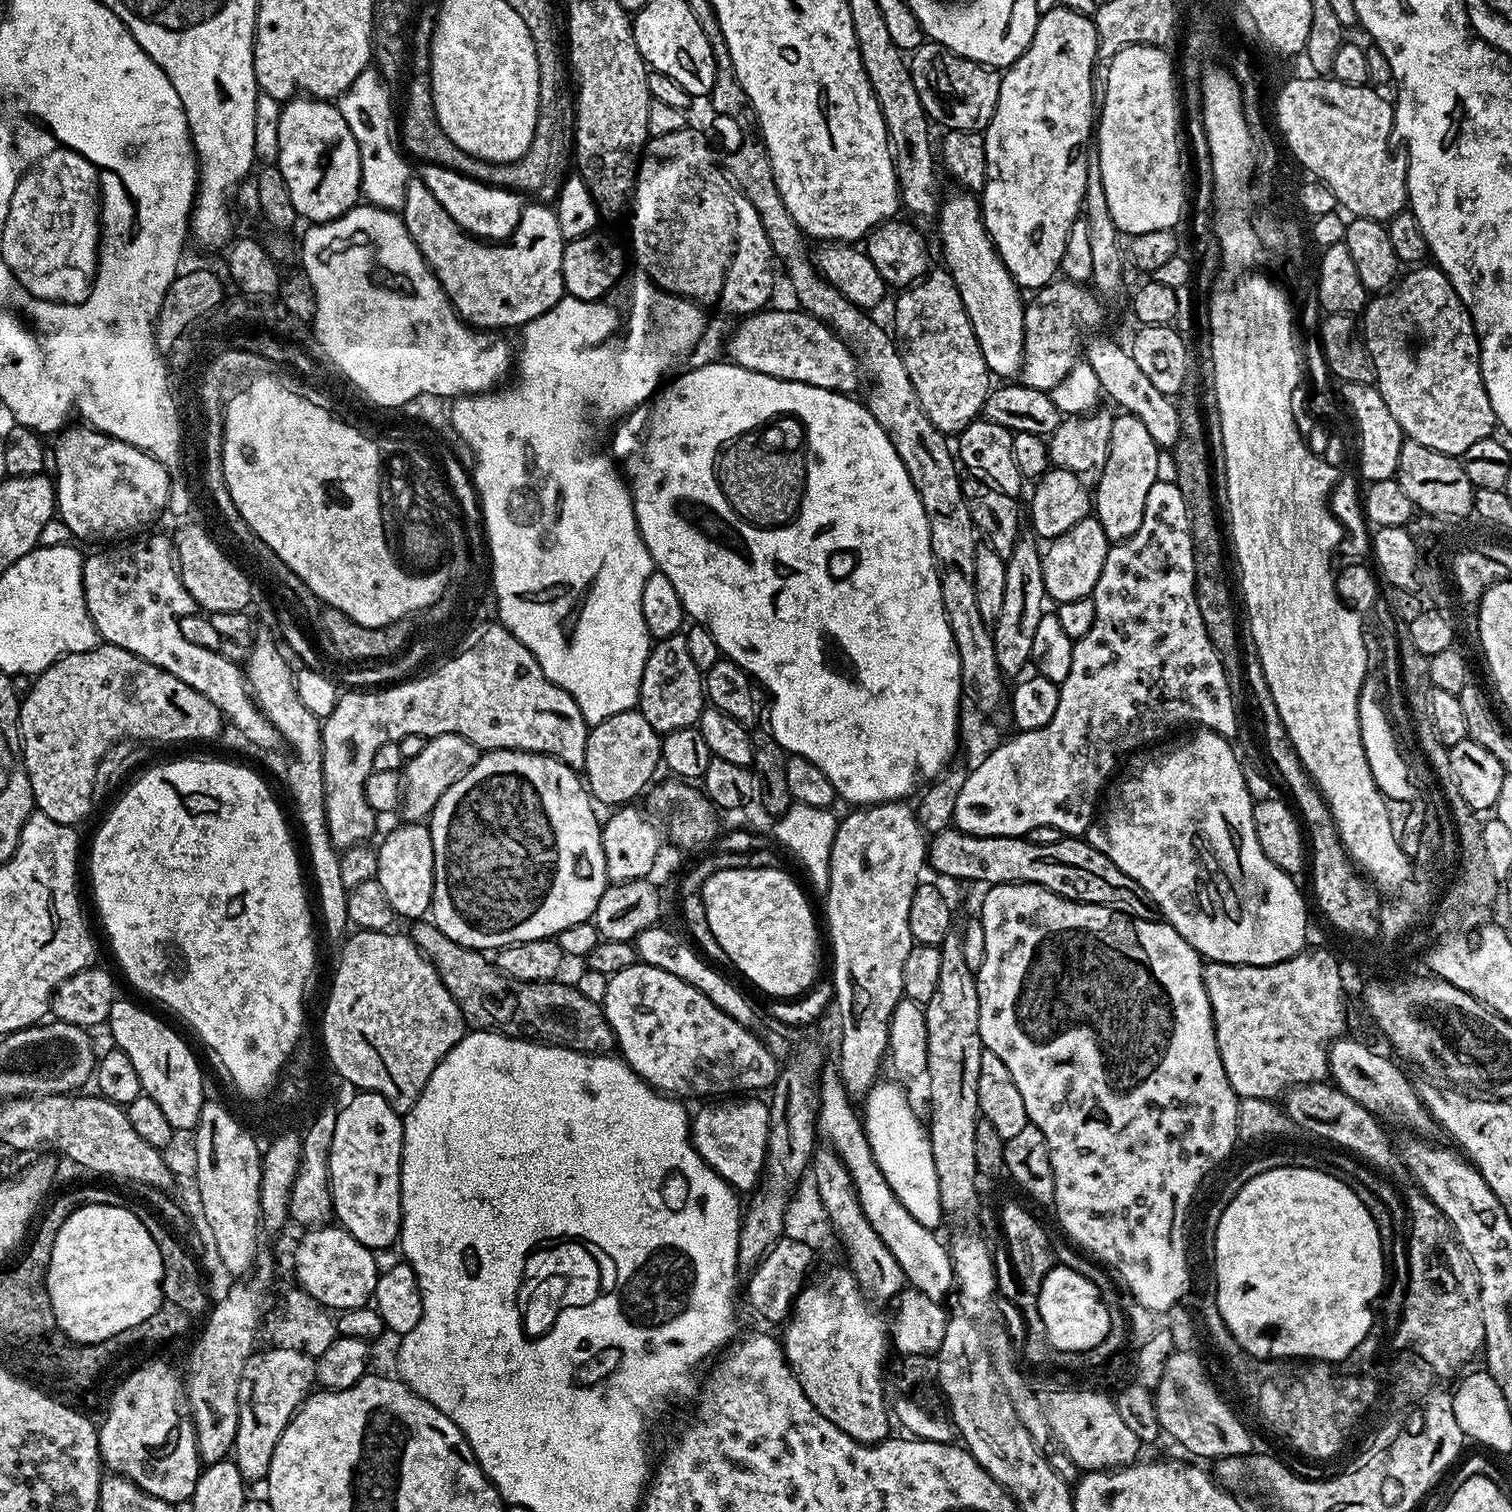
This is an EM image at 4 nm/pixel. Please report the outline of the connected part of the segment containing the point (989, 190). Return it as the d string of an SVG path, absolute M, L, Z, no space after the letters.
M1057 6L1037 19L1030 46L1000 77L998 106L984 132L988 180L978 199L984 225L1006 270L1024 290L1039 290L1057 279L1070 226L1082 216L1090 163L1088 148L1094 136L1092 67L1095 64L1098 57L1093 17Z

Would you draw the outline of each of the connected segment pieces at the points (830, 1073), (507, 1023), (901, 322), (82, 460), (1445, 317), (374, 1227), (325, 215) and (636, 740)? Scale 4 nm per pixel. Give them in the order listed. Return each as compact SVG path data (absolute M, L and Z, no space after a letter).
M828 1066L820 1073L818 1081L818 1103L816 1106L816 1126L821 1137L824 1136L832 1149L839 1154L842 1162L850 1170L852 1181L858 1194L858 1202L870 1222L874 1226L874 1234L886 1242L890 1254L902 1266L902 1274L909 1285L917 1288L920 1296L928 1296L932 1300L943 1301L944 1291L954 1284L952 1275L952 1258L950 1248L936 1237L937 1233L933 1229L922 1226L902 1206L902 1202L890 1190L890 1182L882 1174L874 1154L870 1150L868 1135L864 1132L864 1125L857 1107L854 1105L848 1091L844 1089L844 1084L840 1080L839 1071L835 1067Z
M416 922L411 925L412 941L420 948L421 954L434 966L438 978L450 990L454 1002L462 1010L465 1021L473 1029L486 1032L501 1032L503 1036L514 1036L522 1040L530 1040L542 1044L554 1044L557 1048L569 1048L575 1052L589 1054L608 1054L616 1048L616 1035L612 1033L610 1022L604 1017L601 1005L590 1002L571 983L560 984L556 980L546 982L518 982L514 978L504 975L496 968L491 959L488 960L483 951L467 948L456 944L442 930L438 930L431 922Z
M933 267L923 280L916 281L897 296L900 297L896 300L894 336L898 341L900 356L904 359L906 374L910 374L910 382L918 394L918 402L922 402L922 410L926 410L930 422L934 422L939 432L959 434L971 420L983 413L984 403L994 384L986 366L986 358L982 358L974 326L966 314L966 306L962 306L956 284L943 267Z
M71 425L62 435L62 444L58 445L57 448L54 448L54 468L56 464L54 483L56 486L56 504L57 504L57 513L59 519L69 528L71 535L77 539L82 540L94 540L98 542L97 544L114 544L123 540L131 539L136 535L139 535L140 528L146 527L152 519L155 518L156 514L160 511L165 510L169 499L171 497L171 476L165 467L162 466L157 459L149 455L148 452L143 451L143 449L136 447L133 444L126 443L120 439L116 439L113 436L107 436L104 432L98 432L90 426L78 426Z
M1416 266L1405 271L1399 277L1398 286L1369 299L1362 316L1362 334L1374 362L1376 388L1386 406L1390 406L1390 414L1394 414L1405 437L1430 446L1430 450L1460 458L1474 442L1482 442L1482 438L1493 435L1498 425L1482 378L1480 338L1472 316L1447 274L1439 266L1428 267Z
M363 1090L336 1114L334 1142L330 1142L330 1178L332 1179L332 1211L339 1227L347 1230L362 1246L373 1250L388 1248L400 1238L402 1218L402 1154L404 1153L404 1122L401 1113L396 1112L377 1092Z
M293 98L283 105L280 112L280 121L276 124L276 148L280 151L280 161L278 167L282 178L286 178L286 186L290 186L290 202L294 206L297 217L308 219L312 224L324 224L328 220L337 220L342 214L346 214L350 209L355 208L362 200L362 189L360 186L360 151L358 142L352 133L352 126L347 115L344 116L335 108L335 103L327 100L317 100L315 98Z
M639 710L614 714L591 725L586 738L586 758L582 776L593 801L597 805L631 805L635 801L632 799L653 783L652 775L655 774L656 767L661 767L661 739L661 733L656 732L650 722L646 722Z

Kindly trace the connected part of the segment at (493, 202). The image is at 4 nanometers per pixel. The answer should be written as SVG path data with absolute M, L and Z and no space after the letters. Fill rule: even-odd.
M436 164L420 166L419 179L427 186L434 198L438 199L442 208L450 218L459 224L460 228L469 235L490 242L504 242L511 239L514 230L523 219L526 207L525 199L516 192L478 183L469 176L460 175L448 168ZM524 200L524 201L523 201Z

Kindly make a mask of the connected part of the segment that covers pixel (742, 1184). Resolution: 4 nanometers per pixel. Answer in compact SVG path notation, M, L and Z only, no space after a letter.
M724 1098L719 1102L712 1102L709 1104L712 1104L709 1108L700 1108L697 1112L694 1112L694 1115L691 1117L690 1135L692 1137L692 1144L696 1147L702 1159L705 1160L730 1187L735 1188L737 1193L751 1193L753 1189L757 1187L758 1181L761 1179L764 1170L764 1156L768 1153L768 1104L765 1103L765 1101L760 1101L760 1098Z

